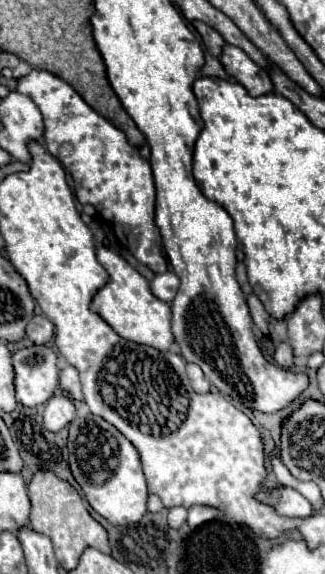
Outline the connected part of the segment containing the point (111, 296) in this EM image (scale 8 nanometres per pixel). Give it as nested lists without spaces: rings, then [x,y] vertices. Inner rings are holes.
[[[103,245],[97,247],[97,259],[109,273],[111,281],[103,289],[99,289],[99,293],[95,295],[95,299],[91,303],[91,309],[95,313],[99,313],[123,339],[141,343],[141,345],[149,345],[159,351],[167,351],[175,341],[173,331],[171,331],[169,303],[157,299],[149,289],[149,281],[143,275],[139,275],[125,259],[121,259],[111,249],[107,249]]]

